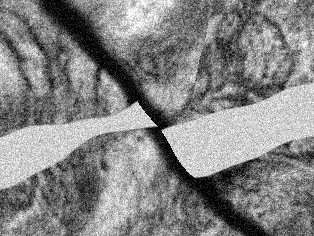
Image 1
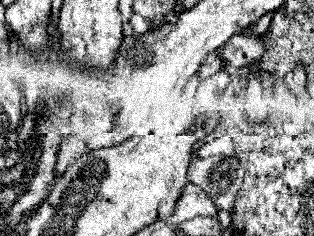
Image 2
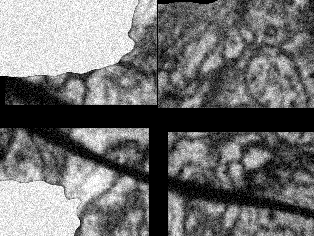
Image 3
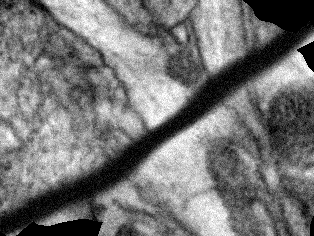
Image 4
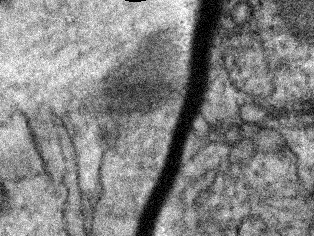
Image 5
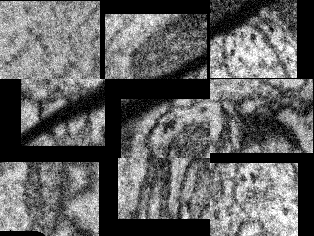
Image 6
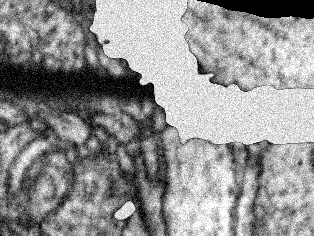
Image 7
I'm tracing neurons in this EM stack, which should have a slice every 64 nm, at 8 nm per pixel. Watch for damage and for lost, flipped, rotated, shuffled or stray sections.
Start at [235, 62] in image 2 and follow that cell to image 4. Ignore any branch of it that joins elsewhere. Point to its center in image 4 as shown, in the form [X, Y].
[88, 58]

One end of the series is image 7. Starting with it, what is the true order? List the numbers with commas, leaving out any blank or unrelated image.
7, 5, 6, 3, 1, 4, 2

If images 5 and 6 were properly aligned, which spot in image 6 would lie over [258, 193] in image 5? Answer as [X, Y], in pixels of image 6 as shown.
[258, 196]

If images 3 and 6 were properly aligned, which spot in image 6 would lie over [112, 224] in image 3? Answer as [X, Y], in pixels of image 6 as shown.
[123, 204]

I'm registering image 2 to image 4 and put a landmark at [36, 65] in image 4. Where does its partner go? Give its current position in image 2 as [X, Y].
[276, 70]

